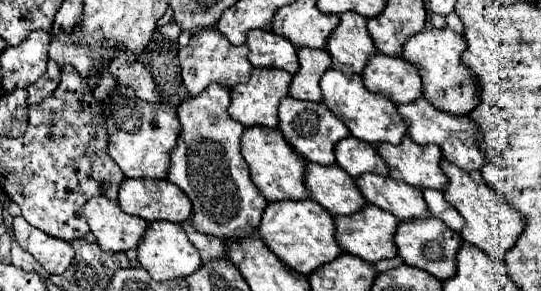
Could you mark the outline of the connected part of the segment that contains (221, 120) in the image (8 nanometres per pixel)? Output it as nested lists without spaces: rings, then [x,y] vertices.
[[[213,86],[205,88],[201,96],[187,98],[177,108],[181,134],[175,150],[171,152],[167,178],[193,202],[191,222],[197,232],[217,236],[221,240],[239,240],[255,234],[267,200],[249,178],[249,168],[241,156],[241,134],[245,128],[227,114],[229,104],[229,88]]]

